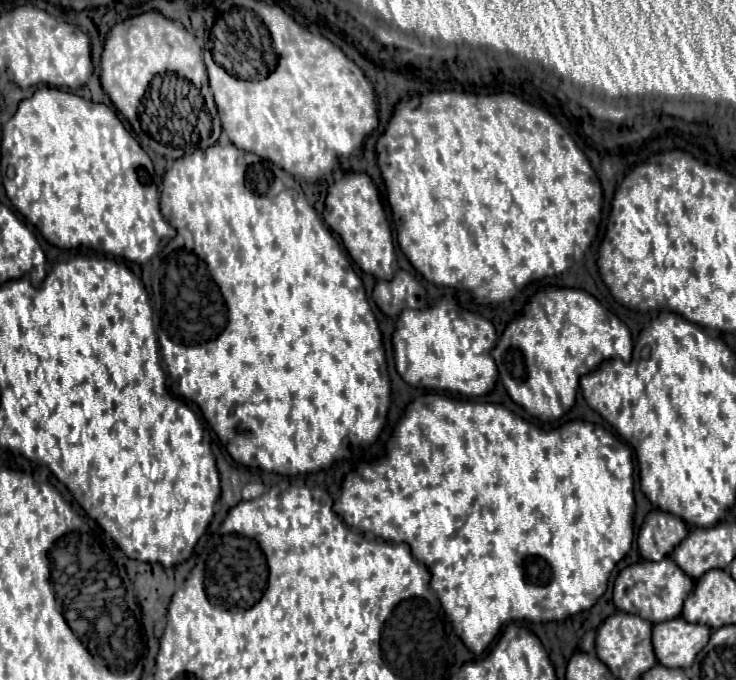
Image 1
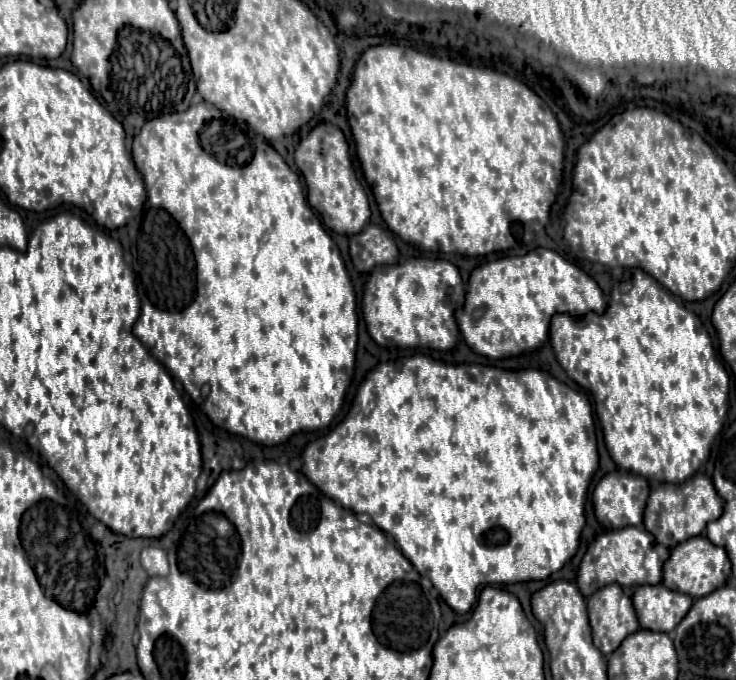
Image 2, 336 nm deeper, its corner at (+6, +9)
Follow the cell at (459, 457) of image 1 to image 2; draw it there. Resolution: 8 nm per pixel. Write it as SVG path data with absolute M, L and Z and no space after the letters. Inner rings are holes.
M422 353L400 357L394 362L380 363L378 367L374 367L366 375L366 381L360 383L346 417L332 431L328 431L320 439L320 443L306 445L306 449L302 451L302 473L324 495L334 499L336 503L356 513L370 515L370 519L396 541L396 545L402 549L406 559L422 575L430 577L432 585L440 591L442 599L456 613L470 611L470 607L476 601L478 589L482 585L546 579L576 553L580 531L586 523L584 501L590 479L596 469L598 469L598 451L596 451L594 419L592 419L592 407L584 393L574 391L566 383L560 383L552 375L538 369L508 371L508 369L498 369L492 365L476 365L476 363L450 365Z

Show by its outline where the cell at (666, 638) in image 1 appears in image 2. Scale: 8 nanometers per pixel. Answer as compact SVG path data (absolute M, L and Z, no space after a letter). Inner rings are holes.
M662 583L658 585L640 585L634 595L632 603L644 629L662 629L670 633L678 621L686 615L686 609L692 605L692 597L680 591L666 589Z

